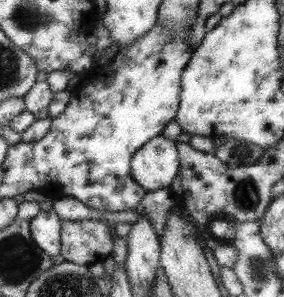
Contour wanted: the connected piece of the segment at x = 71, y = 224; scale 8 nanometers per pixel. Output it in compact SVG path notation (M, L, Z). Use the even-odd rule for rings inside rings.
M97 220L64 221L63 252L66 262L90 265L105 262L113 251L113 233L109 225Z

